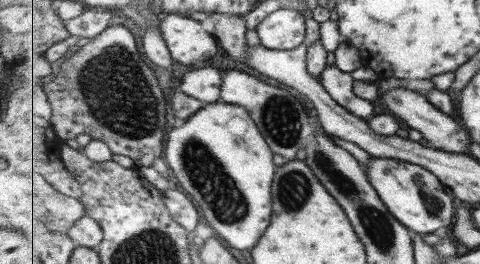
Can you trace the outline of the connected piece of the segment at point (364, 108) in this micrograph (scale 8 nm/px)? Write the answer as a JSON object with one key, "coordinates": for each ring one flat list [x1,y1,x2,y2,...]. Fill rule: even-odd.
{"coordinates":[[328,65,320,79,329,95,347,111,369,120,374,114,374,105,356,95,352,73,344,73,335,65]]}

